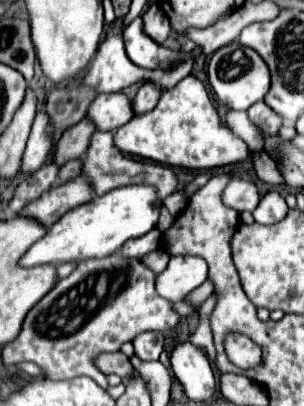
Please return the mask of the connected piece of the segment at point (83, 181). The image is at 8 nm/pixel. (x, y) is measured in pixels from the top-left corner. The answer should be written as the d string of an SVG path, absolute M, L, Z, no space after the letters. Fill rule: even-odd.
M80 175L74 181L48 189L48 193L44 193L44 197L38 197L36 201L32 201L32 205L26 205L26 209L22 209L18 215L22 215L22 217L28 215L30 219L42 223L42 227L48 229L66 211L70 211L82 203L88 203L90 199L92 199L92 185L88 183L88 179L84 175Z

